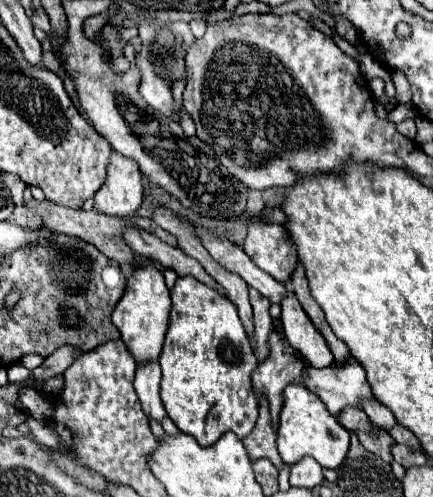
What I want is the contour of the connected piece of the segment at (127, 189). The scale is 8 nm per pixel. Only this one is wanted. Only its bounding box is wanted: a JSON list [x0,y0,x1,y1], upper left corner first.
[94,152,144,218]

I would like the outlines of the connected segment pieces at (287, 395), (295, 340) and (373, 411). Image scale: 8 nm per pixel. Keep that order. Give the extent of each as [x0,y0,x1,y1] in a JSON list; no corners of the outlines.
[[278,384,350,468],[282,294,332,368],[362,400,396,432]]

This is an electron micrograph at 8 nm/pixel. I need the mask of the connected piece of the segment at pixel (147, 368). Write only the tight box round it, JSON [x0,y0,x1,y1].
[134,362,168,424]

